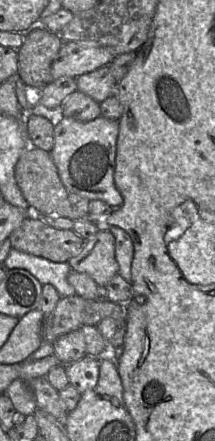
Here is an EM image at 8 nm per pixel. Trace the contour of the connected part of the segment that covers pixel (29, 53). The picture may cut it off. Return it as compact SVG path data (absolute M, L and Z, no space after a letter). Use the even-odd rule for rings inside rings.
M39 27L24 35L18 52L17 77L27 86L43 89L52 80L51 67L63 44L60 34Z

